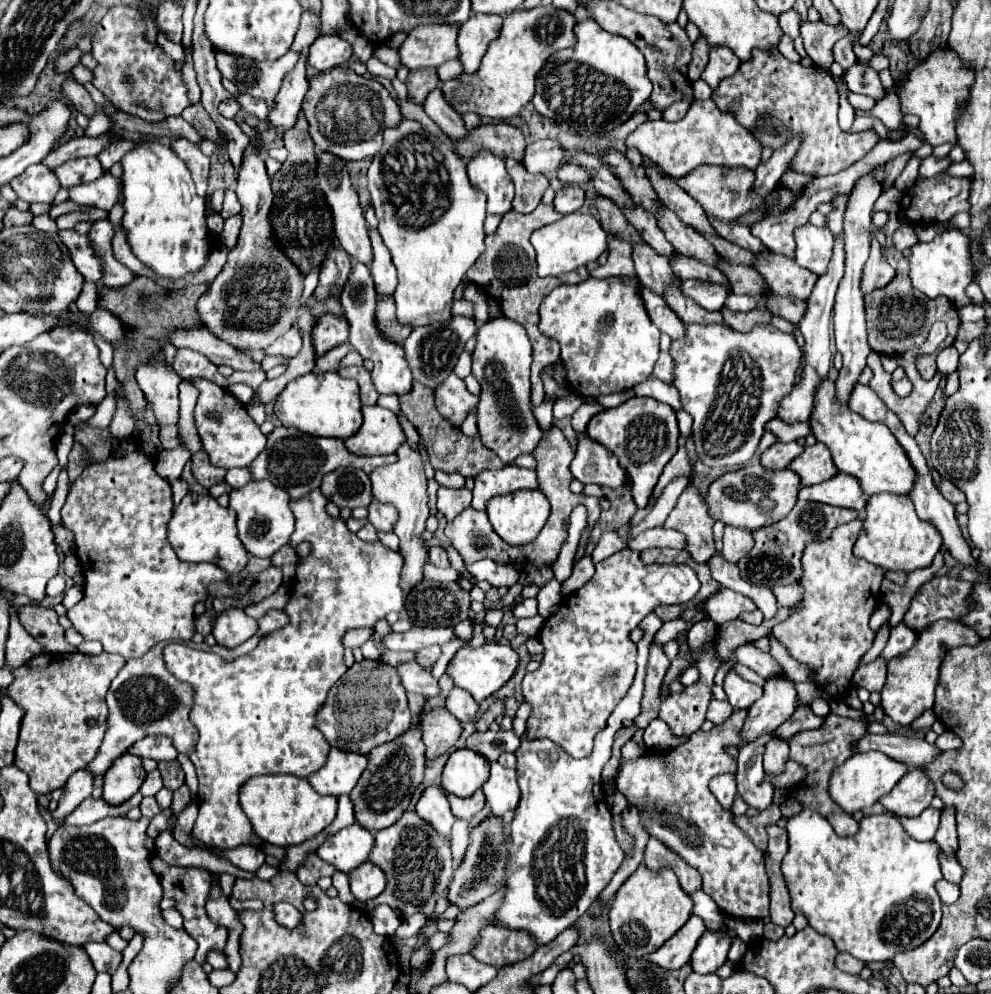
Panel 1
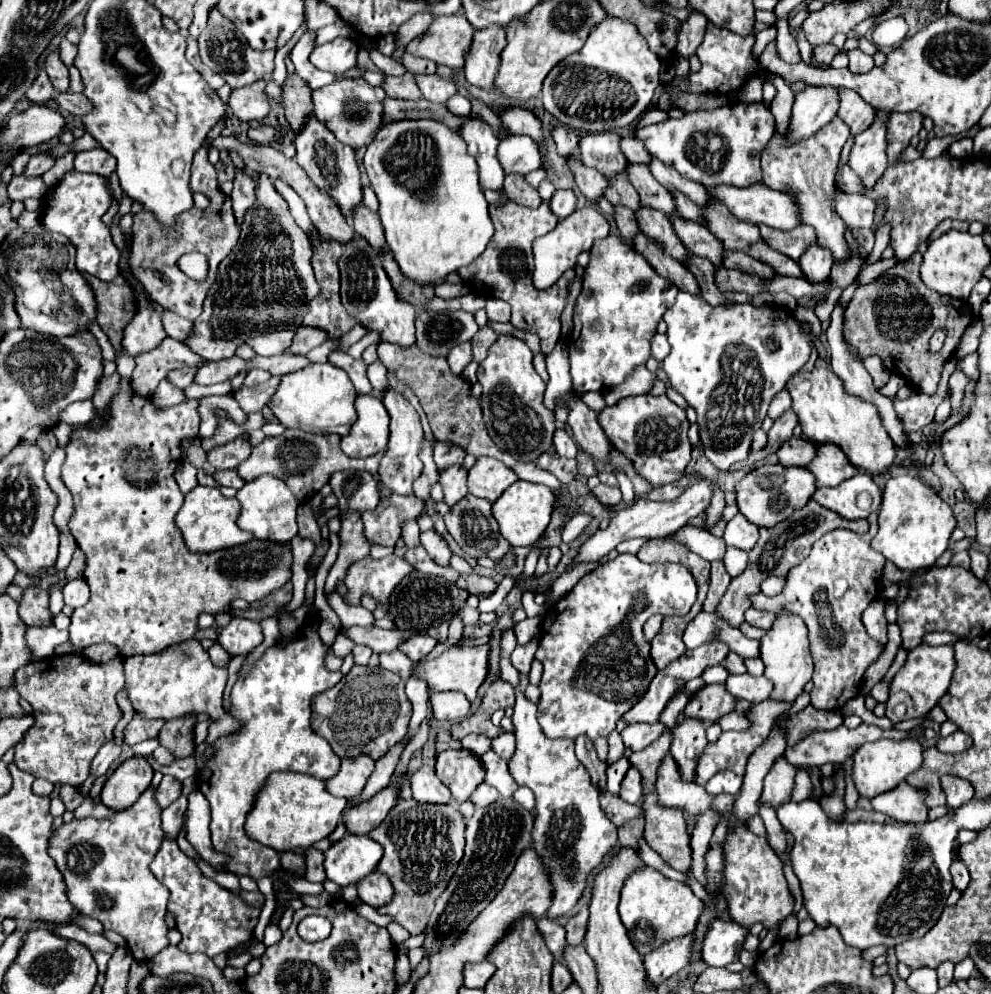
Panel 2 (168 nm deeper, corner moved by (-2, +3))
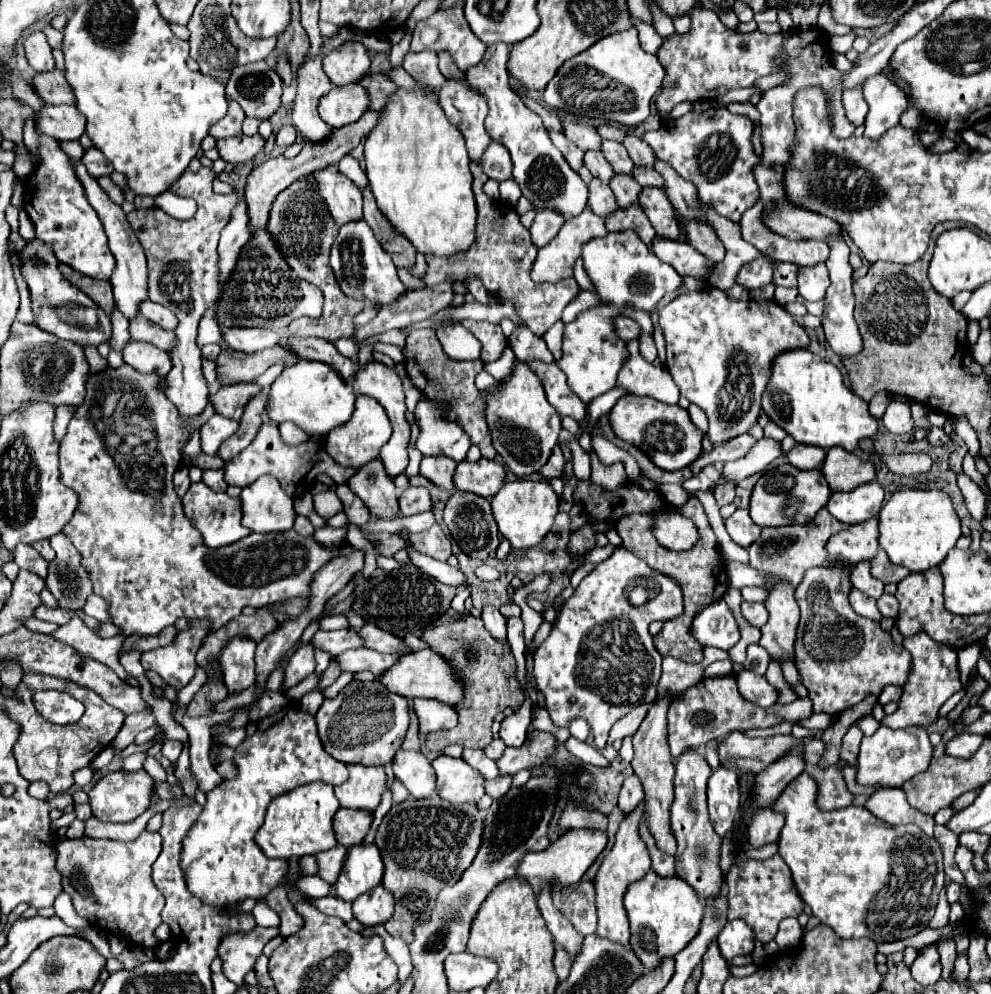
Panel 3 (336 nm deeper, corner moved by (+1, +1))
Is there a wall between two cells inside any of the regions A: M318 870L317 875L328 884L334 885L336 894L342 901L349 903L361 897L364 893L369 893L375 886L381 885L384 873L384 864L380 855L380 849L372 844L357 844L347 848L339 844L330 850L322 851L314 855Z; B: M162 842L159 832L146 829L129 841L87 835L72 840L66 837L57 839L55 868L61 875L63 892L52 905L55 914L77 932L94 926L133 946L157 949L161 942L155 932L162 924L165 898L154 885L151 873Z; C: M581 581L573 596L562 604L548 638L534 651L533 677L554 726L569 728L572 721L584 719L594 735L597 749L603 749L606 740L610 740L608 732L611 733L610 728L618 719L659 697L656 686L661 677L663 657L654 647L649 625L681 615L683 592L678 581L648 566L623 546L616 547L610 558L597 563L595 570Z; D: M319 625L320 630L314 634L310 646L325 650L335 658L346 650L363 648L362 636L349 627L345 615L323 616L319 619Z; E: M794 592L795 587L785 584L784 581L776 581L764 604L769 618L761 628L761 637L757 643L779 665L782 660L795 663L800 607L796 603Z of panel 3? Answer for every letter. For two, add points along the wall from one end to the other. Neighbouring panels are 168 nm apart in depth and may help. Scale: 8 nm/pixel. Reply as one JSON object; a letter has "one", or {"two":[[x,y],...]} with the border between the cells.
{"A":{"two":[[347,849],[340,871],[333,884]]},"B":{"two":[[63,891],[69,895],[73,909],[89,925]]},"C":"one","D":{"two":[[349,628],[327,631],[320,629]]},"E":"one"}

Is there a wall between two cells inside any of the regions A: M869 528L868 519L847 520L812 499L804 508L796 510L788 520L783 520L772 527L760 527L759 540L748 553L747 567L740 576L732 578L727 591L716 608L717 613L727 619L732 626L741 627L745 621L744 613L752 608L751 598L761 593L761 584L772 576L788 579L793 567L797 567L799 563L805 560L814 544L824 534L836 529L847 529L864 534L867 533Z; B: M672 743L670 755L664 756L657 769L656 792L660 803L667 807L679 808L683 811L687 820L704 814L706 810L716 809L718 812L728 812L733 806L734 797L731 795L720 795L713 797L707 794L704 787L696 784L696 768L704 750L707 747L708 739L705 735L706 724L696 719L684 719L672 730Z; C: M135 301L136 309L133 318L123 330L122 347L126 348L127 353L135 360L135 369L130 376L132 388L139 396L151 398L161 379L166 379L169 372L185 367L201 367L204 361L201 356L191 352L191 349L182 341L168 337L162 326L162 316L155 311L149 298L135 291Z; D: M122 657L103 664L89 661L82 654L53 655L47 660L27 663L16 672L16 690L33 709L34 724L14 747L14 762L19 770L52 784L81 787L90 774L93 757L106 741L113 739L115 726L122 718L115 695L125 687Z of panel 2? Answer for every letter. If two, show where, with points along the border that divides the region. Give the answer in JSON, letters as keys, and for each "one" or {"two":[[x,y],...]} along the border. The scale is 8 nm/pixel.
{"A":"one","B":{"two":[[670,755],[678,774],[686,782],[694,783]]},"C":{"two":[[168,337],[165,337],[155,347],[142,351],[132,357]]},"D":"one"}

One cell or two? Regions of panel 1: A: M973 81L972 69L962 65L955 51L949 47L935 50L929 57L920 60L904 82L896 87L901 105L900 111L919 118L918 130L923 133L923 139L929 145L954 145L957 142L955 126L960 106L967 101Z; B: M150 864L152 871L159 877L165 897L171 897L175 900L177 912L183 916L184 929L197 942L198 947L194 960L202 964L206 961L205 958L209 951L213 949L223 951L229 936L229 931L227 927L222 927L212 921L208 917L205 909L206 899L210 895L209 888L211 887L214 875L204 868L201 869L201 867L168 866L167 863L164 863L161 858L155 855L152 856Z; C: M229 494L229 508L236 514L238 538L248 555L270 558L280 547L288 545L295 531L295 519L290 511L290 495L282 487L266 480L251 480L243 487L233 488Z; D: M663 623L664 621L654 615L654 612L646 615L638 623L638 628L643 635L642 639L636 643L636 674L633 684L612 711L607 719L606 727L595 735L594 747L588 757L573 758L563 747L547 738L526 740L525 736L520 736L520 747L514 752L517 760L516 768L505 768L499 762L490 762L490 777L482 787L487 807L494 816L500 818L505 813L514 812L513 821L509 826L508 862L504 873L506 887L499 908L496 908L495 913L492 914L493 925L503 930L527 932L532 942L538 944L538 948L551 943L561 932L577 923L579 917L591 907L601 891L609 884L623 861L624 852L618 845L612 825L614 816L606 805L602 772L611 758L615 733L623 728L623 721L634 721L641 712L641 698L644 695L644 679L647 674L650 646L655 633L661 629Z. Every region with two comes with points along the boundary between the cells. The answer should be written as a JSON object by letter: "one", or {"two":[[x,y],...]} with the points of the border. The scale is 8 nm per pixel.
{"A":"one","B":"one","C":"one","D":{"two":[[516,768],[515,774],[520,791],[520,799],[514,811]]}}

